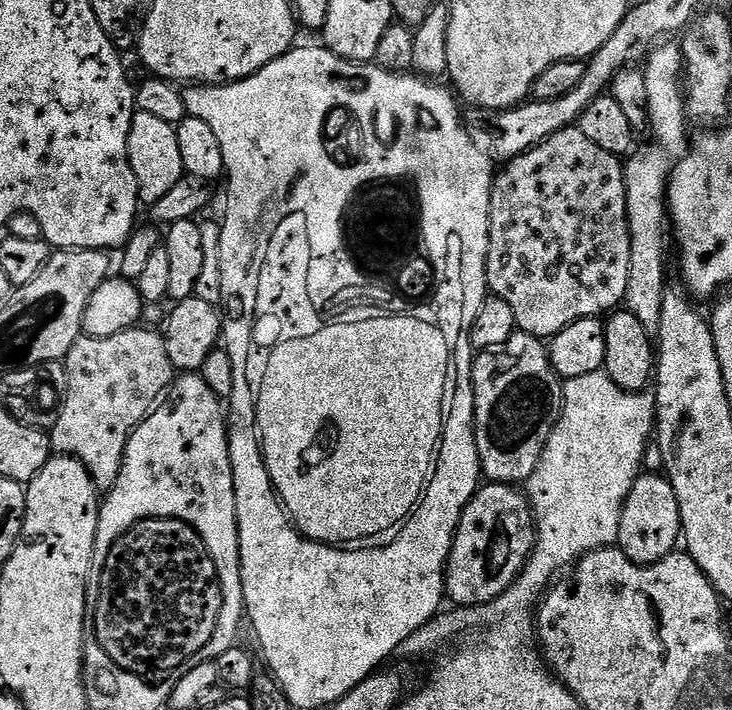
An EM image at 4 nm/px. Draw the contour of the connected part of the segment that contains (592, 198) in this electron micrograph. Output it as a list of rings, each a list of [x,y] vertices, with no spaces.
[[[573,126],[566,130],[558,130],[558,134],[550,134],[550,138],[518,154],[518,158],[507,161],[501,168],[504,169],[501,172],[499,169],[495,173],[490,194],[490,246],[486,254],[486,278],[489,293],[509,304],[510,311],[516,319],[517,329],[528,336],[537,336],[539,340],[547,341],[574,322],[600,318],[619,309],[625,303],[626,282],[630,282],[630,230],[626,214],[624,164],[621,157],[606,154],[606,150],[590,142],[590,138],[586,138],[586,134],[582,134],[578,126]]]

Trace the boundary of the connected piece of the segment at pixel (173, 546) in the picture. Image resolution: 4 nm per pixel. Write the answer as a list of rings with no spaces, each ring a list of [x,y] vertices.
[[[143,520],[143,522],[134,525],[127,534],[120,536],[111,548],[110,554],[107,555],[106,566],[100,575],[99,594],[94,600],[92,612],[94,628],[92,628],[92,632],[98,638],[99,645],[102,646],[102,650],[105,650],[106,656],[120,669],[126,670],[133,676],[148,678],[171,673],[168,671],[174,669],[177,671],[190,658],[194,658],[194,654],[198,654],[198,650],[202,650],[202,646],[206,646],[206,642],[210,642],[210,634],[214,634],[214,626],[218,626],[218,610],[222,610],[222,590],[216,577],[216,567],[200,535],[189,524],[183,523],[181,520]]]

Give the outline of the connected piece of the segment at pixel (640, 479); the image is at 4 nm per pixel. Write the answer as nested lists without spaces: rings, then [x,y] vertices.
[[[660,474],[637,476],[624,500],[618,541],[620,551],[625,552],[635,564],[653,564],[677,551],[681,540],[680,511],[674,486]]]

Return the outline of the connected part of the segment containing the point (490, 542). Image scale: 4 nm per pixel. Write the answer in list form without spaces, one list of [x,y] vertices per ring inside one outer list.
[[[495,482],[485,483],[476,489],[472,496],[472,500],[466,506],[466,510],[462,514],[462,518],[456,527],[456,533],[452,539],[452,549],[448,555],[448,564],[444,568],[444,591],[449,601],[453,600],[453,605],[462,608],[476,608],[480,604],[488,604],[491,600],[498,599],[502,593],[509,588],[515,580],[520,577],[520,571],[526,566],[526,562],[532,556],[532,550],[536,547],[536,518],[532,511],[532,505],[529,504],[527,495],[519,487],[510,484],[498,484]]]

